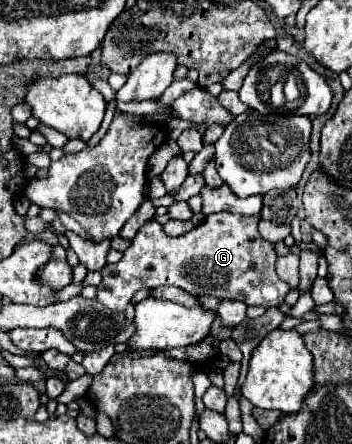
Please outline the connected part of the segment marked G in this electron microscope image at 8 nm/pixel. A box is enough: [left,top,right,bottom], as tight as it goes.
[97,213,291,311]

